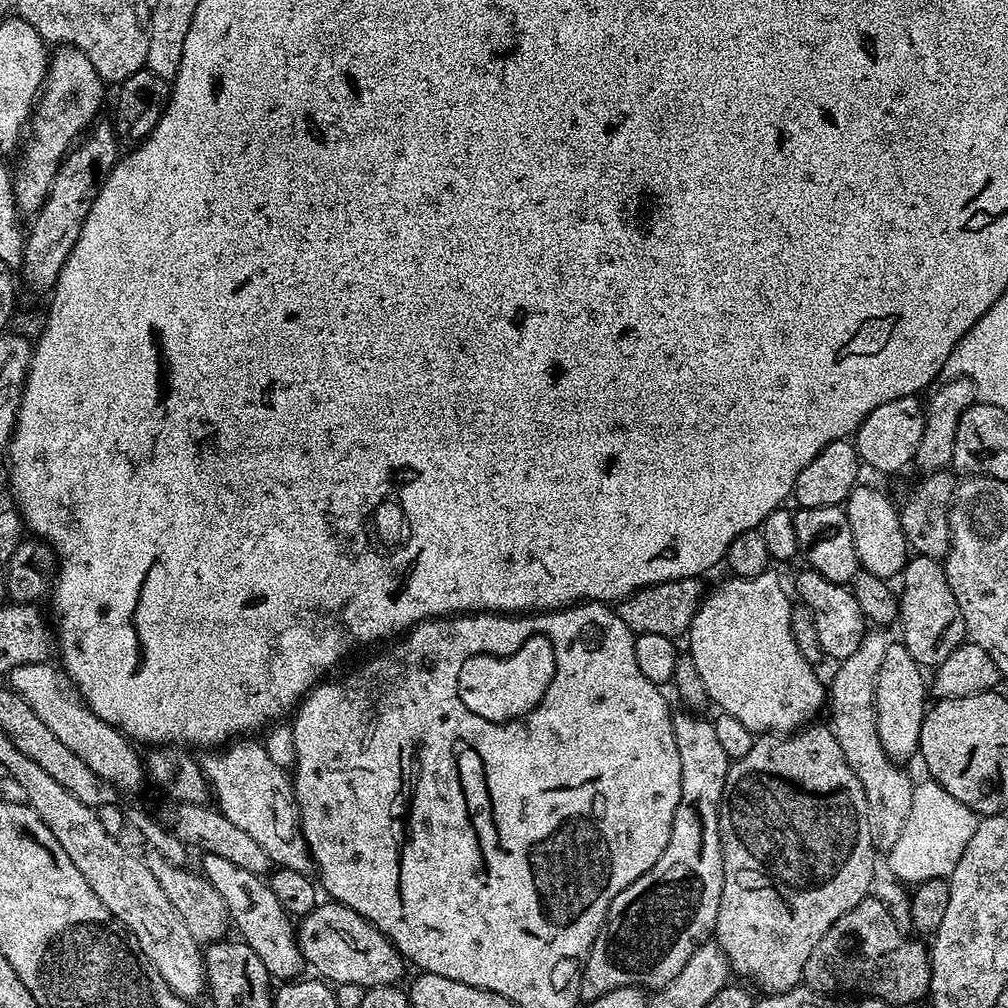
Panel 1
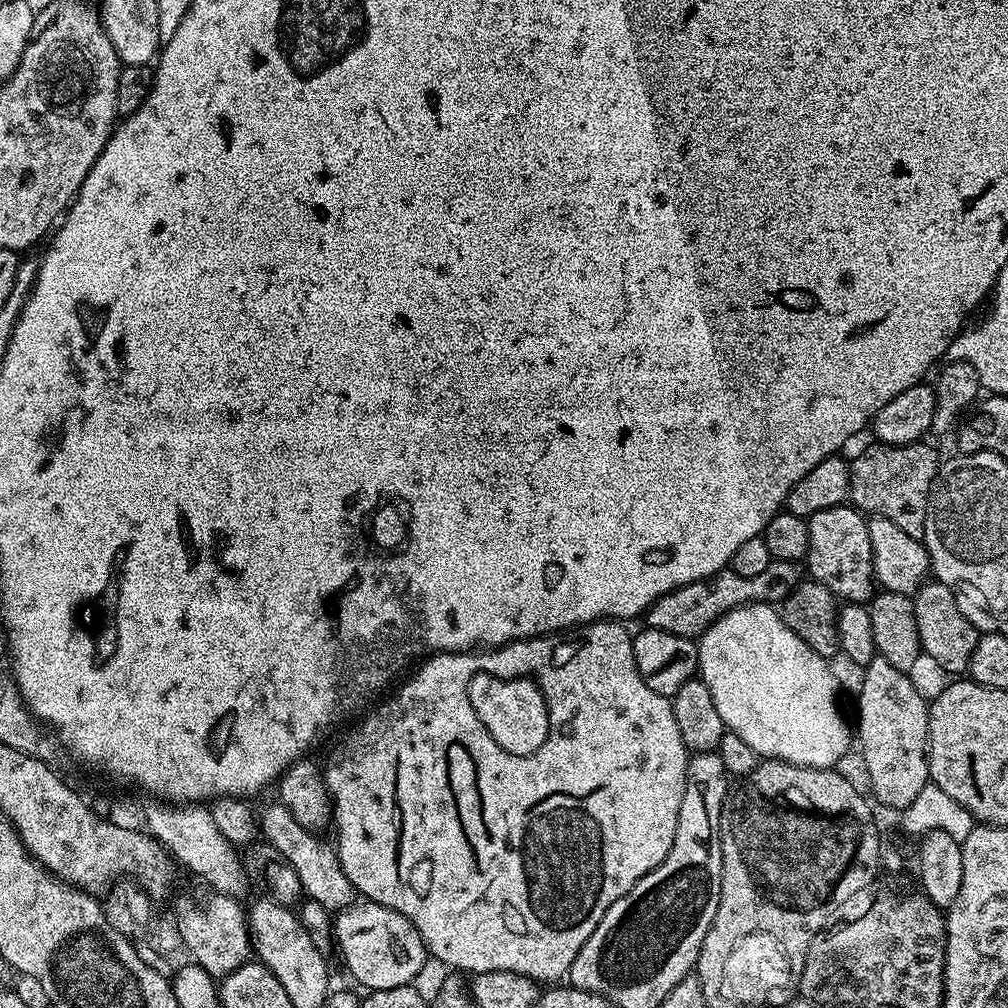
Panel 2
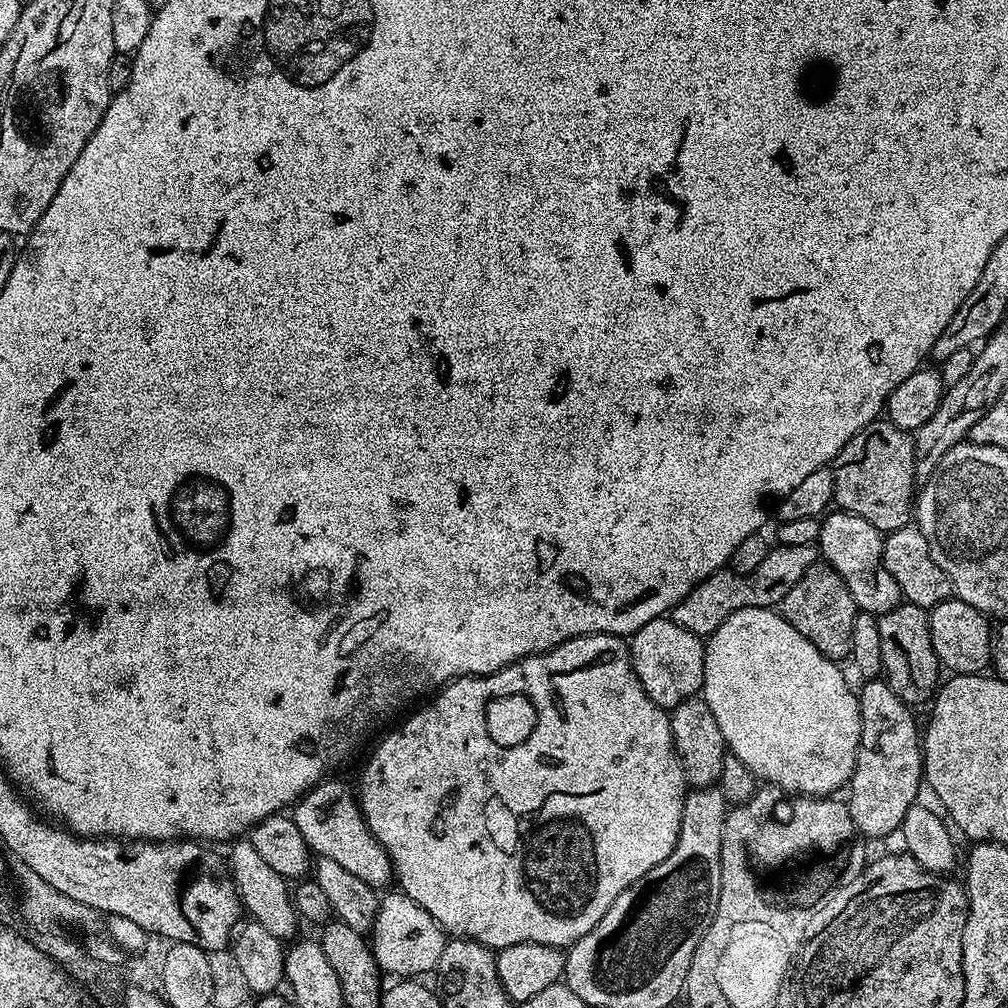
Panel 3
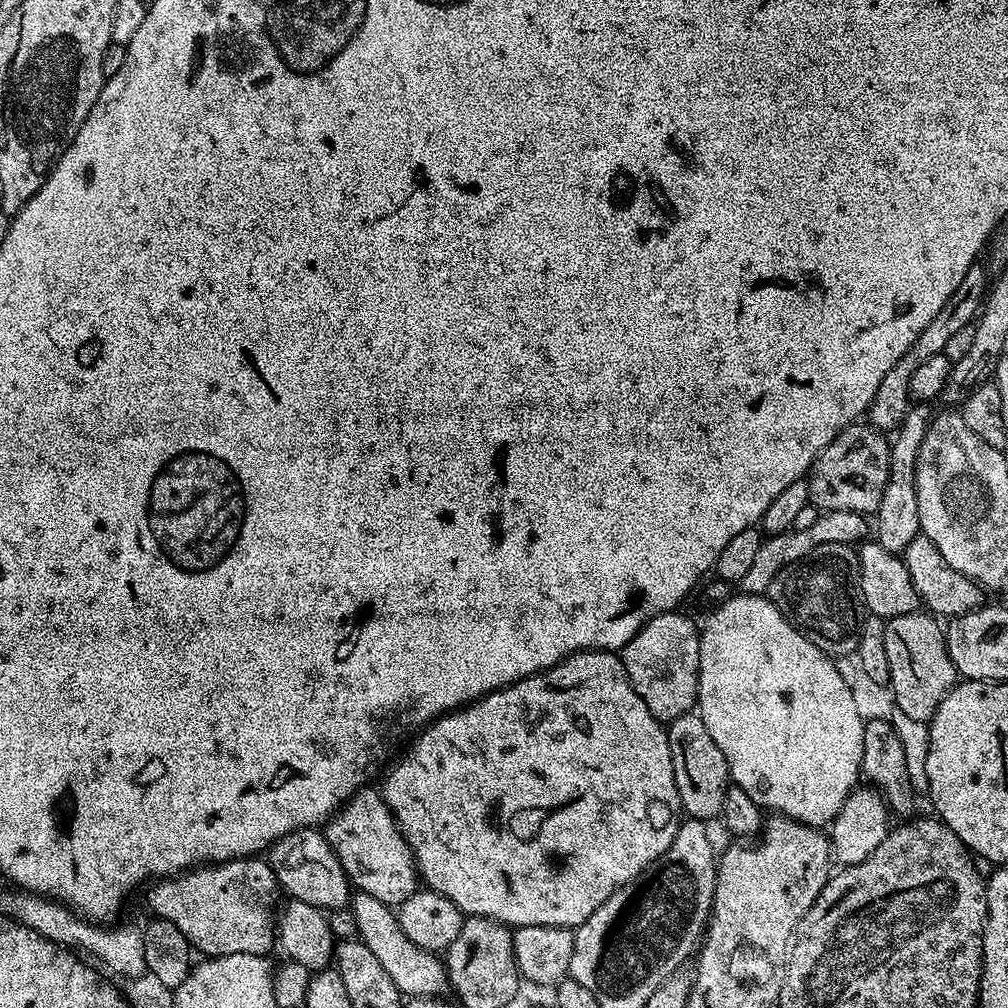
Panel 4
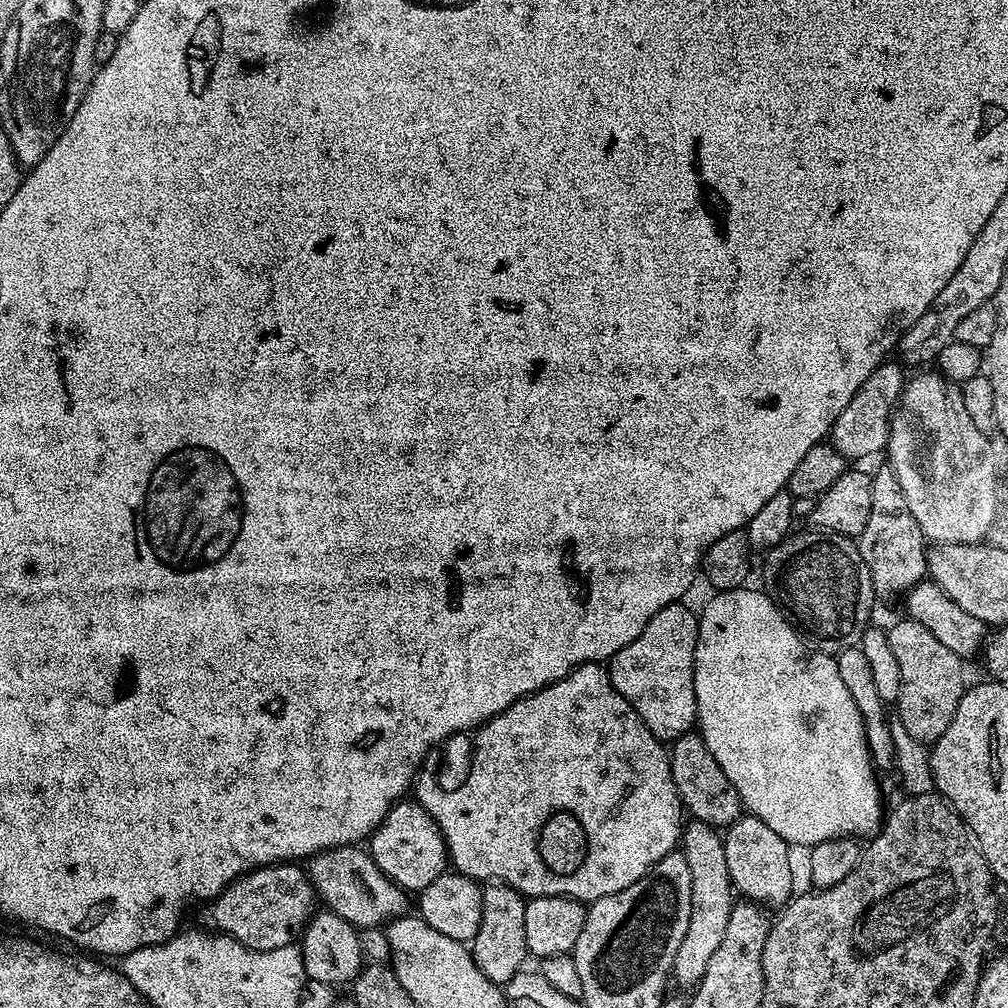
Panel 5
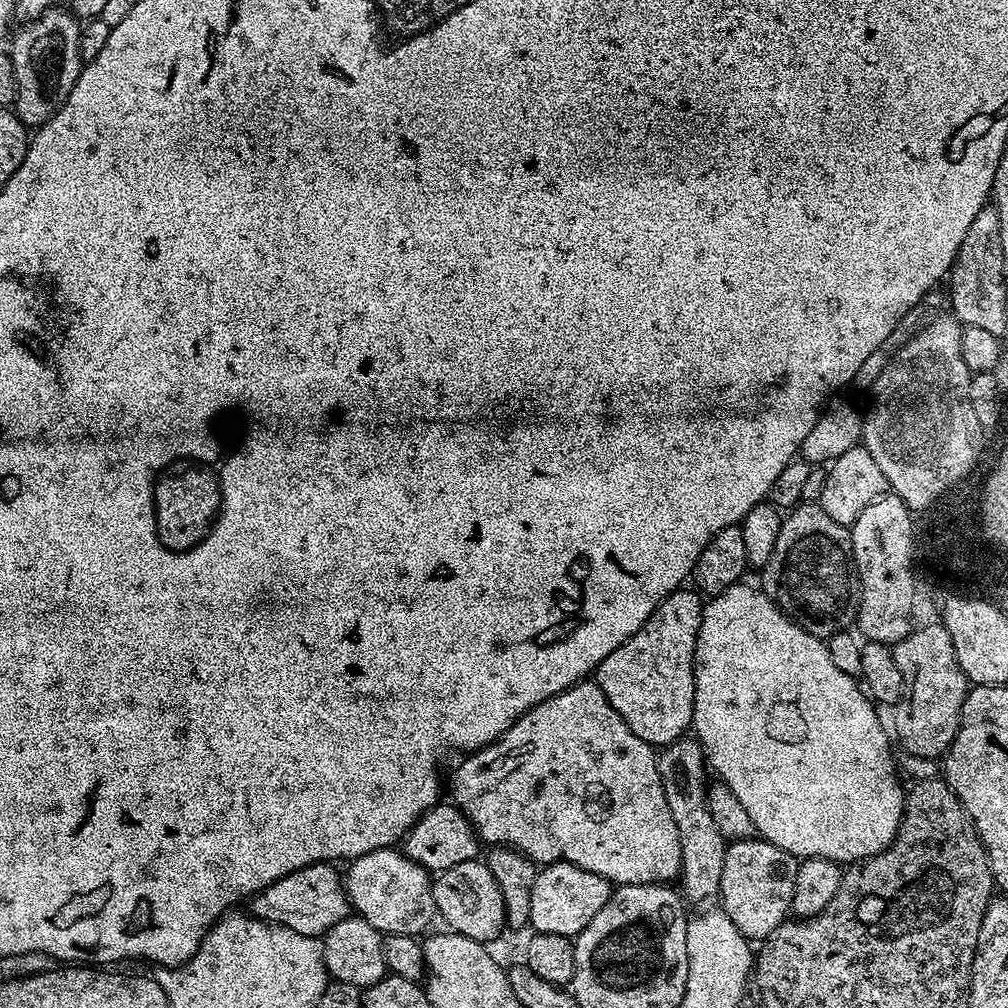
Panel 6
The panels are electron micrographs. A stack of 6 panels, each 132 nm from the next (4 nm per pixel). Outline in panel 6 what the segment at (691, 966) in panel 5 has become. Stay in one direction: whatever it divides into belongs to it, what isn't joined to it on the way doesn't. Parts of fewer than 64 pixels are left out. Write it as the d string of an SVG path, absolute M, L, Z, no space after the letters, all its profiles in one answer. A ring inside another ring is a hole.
M681 738L667 745L658 756L658 774L662 778L662 790L666 794L670 814L674 814L674 826L678 826L678 838L682 846L682 866L678 880L679 883L684 883L683 895L689 905L707 905L707 900L715 901L720 895L726 841L722 834L718 834L714 818L710 818L710 772L706 767L706 757L699 740Z

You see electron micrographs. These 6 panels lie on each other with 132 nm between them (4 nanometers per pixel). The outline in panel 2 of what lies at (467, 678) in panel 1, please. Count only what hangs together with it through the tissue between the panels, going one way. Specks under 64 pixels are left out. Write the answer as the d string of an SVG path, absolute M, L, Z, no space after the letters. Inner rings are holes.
M477 672L468 683L467 694L479 721L507 753L529 756L536 753L549 736L548 704L540 685L531 677L500 679L489 672Z

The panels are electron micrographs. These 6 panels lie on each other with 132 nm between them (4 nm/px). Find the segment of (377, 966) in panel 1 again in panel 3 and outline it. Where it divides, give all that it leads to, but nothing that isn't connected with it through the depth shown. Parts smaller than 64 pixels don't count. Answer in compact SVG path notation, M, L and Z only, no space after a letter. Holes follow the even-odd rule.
M399 890L385 891L380 896L380 910L370 929L370 947L381 973L393 972L396 978L420 978L423 972L431 973L446 943L446 933L439 922L426 914L418 902Z

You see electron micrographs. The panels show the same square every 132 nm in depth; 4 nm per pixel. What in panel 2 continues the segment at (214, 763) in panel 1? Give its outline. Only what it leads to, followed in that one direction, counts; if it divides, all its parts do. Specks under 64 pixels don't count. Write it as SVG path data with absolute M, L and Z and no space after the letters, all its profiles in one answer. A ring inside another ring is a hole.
M273 802L264 813L261 811L258 828L263 839L272 844L274 850L278 850L280 859L294 866L294 874L298 874L298 882L302 882L302 893L307 899L319 902L329 914L335 914L353 903L354 889L350 878L346 878L346 870L342 870L335 847L319 840L321 837L317 833L303 828L286 805Z

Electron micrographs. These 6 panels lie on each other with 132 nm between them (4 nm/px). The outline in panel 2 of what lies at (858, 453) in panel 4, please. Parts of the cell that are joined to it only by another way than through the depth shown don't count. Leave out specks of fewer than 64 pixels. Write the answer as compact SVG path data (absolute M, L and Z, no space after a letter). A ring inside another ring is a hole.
M928 442L914 444L881 444L873 443L873 448L868 448L857 460L851 461L852 465L852 490L850 500L859 511L874 516L885 516L892 522L902 526L906 534L917 538L923 537L926 518L930 511L932 499L932 484L936 481L936 473L940 471L942 456L939 456Z

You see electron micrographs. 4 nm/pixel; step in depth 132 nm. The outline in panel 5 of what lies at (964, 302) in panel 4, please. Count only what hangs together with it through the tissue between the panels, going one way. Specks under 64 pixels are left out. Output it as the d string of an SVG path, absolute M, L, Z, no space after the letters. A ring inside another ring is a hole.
M885 362L874 370L874 374L870 374L870 378L860 387L858 394L850 398L846 410L842 410L834 422L830 443L849 461L860 460L863 456L876 456L879 452L881 455L888 447L892 415L906 383L905 369L899 363L892 363Z

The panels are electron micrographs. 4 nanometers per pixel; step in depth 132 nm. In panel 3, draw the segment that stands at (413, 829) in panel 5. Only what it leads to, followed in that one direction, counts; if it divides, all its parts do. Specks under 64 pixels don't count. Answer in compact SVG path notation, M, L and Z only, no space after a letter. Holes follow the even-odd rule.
M325 778L300 797L291 809L292 821L298 826L309 853L331 858L372 888L383 889L383 884L393 879L390 858L368 829L357 793L336 779Z

